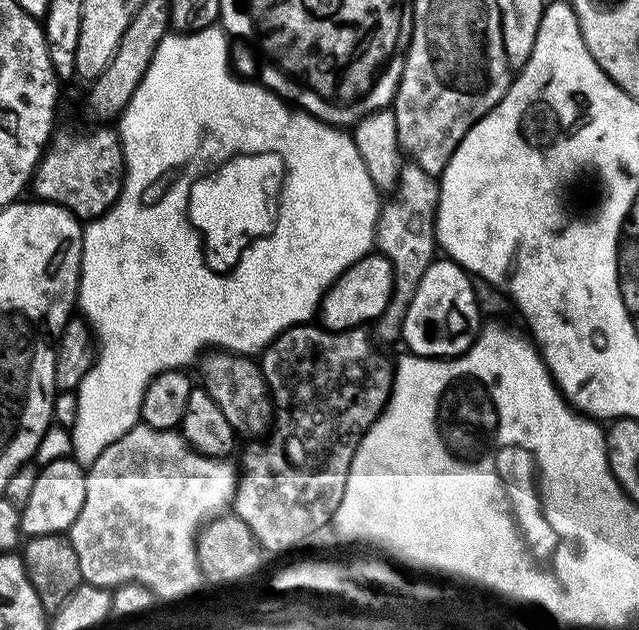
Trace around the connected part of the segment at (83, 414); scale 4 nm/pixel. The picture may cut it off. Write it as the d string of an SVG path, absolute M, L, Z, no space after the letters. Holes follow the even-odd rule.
M213 26L204 28L201 32L186 32L183 34L169 34L162 38L162 42L158 46L158 50L154 54L154 58L150 62L150 66L146 70L146 74L142 78L142 82L138 86L138 90L134 90L134 94L130 98L130 102L120 113L118 117L118 131L120 134L120 144L124 148L124 183L120 186L120 197L112 203L111 208L107 212L103 212L101 216L94 220L89 220L83 225L84 234L84 254L80 259L80 290L81 296L78 299L78 312L86 321L87 327L91 329L91 335L94 337L95 343L100 343L100 353L95 353L94 359L86 373L80 378L80 383L74 392L74 402L80 408L78 410L78 425L74 427L72 433L76 435L75 440L70 442L71 455L77 464L87 466L93 464L98 458L98 454L102 454L102 450L106 446L110 446L114 442L118 442L118 438L122 438L122 434L126 434L140 420L140 407L142 406L142 398L146 394L146 386L154 377L163 372L171 372L173 370L184 370L189 366L188 363L195 361L201 354L218 347L226 352L238 352L242 356L252 356L253 354L263 353L267 345L264 339L267 336L277 336L285 331L286 326L295 326L298 324L307 324L317 315L321 300L328 292L329 286L335 282L354 262L358 262L362 257L369 255L373 251L374 241L376 239L376 221L380 217L382 200L376 196L378 189L374 186L374 182L370 178L370 174L366 170L366 162L362 162L362 154L358 154L358 146L353 142L351 135L347 131L341 130L339 127L332 127L332 160L324 160L324 184L220 184L220 180L212 180L212 148L216 148L216 156L220 156L220 152L224 152L224 148L228 148L228 152L232 152L232 148L252 148L252 144L256 144L256 148L268 148L268 152L264 152L264 156L272 156L272 148L280 148L280 152L276 152L276 156L280 156L280 160L284 160L284 144L288 144L288 140L284 140L284 128L312 128L312 124L316 124L320 120L314 118L309 112L303 112L296 107L296 116L292 116L292 120L288 120L288 124L284 124L284 108L276 108L276 116L264 116L264 108L256 108L256 104L260 104L260 100L264 100L264 96L260 96L260 92L265 88L259 82L249 82L247 79L239 80L237 73L234 71L230 63L230 51L228 52L229 37L226 35L223 27ZM236 128L240 128L240 132L244 132L244 136L248 136L248 132L252 132L252 128L256 128L256 136L260 136L260 132L264 132L264 136L268 136L268 132L272 132L272 128L276 128L276 140L240 140L240 144L232 144L232 136L236 136Z

